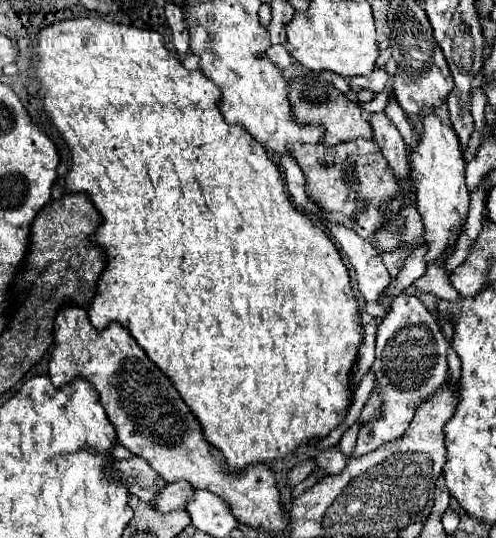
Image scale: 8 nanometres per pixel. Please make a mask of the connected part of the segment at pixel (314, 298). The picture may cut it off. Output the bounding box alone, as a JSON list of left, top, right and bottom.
[37,17,363,473]

